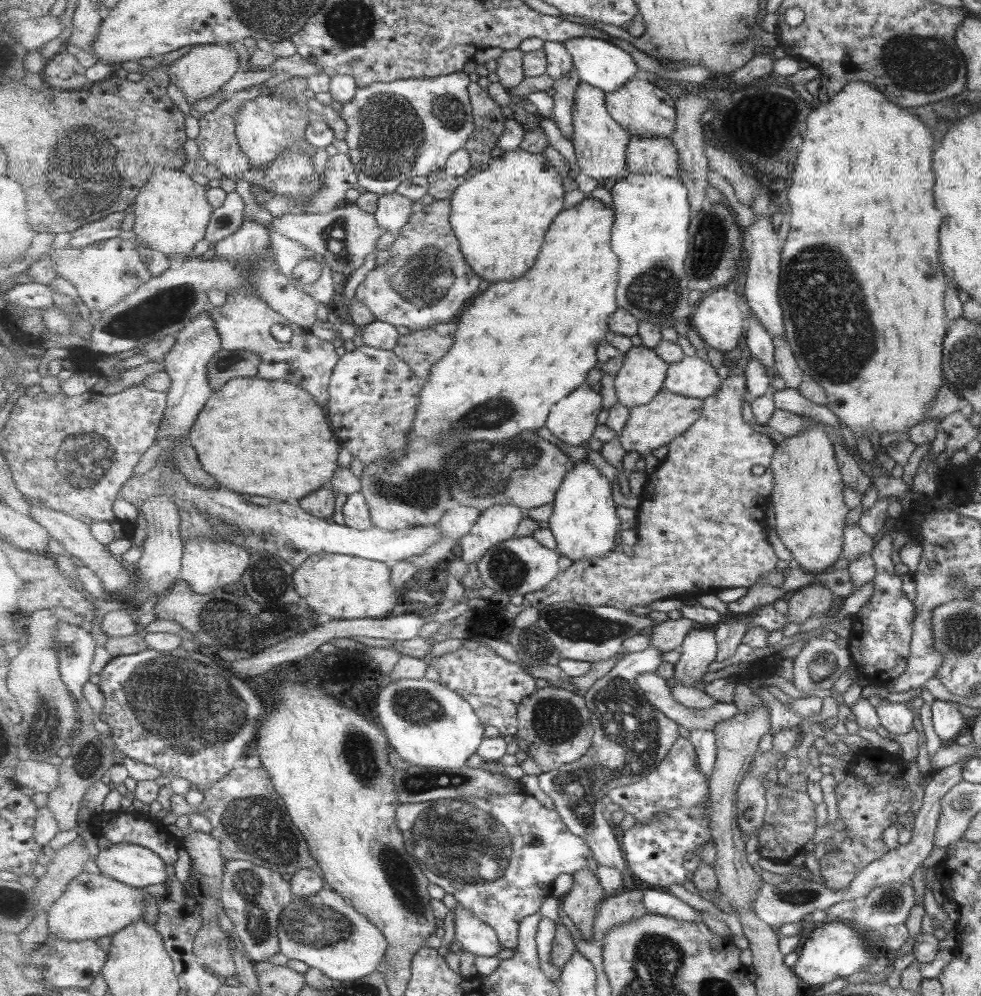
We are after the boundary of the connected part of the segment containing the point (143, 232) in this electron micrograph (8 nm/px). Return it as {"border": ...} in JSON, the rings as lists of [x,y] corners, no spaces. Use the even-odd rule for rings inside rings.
{"border":[[[158,168],[142,189],[135,204],[133,231],[146,246],[169,256],[188,256],[206,238],[215,208],[209,203],[208,190],[197,185],[191,175],[174,168]]]}

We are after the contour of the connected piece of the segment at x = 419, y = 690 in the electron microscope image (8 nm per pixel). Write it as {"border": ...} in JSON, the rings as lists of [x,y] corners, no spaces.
{"border":[[[423,679],[393,680],[377,699],[378,722],[403,760],[440,771],[466,766],[483,742],[485,725],[472,704],[447,685]]]}

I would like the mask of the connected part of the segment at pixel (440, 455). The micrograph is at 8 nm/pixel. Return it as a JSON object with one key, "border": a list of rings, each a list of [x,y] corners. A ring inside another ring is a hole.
{"border":[[[591,196],[584,198],[573,207],[569,207],[565,212],[561,212],[561,216],[557,216],[557,220],[553,222],[553,228],[547,232],[547,244],[545,244],[545,248],[543,248],[543,252],[541,252],[535,268],[531,268],[529,274],[523,276],[521,280],[493,284],[487,290],[489,294],[485,292],[483,296],[475,298],[475,302],[472,302],[469,308],[463,312],[461,320],[458,321],[459,326],[461,324],[463,326],[457,331],[453,348],[449,351],[449,354],[446,354],[432,368],[432,375],[429,377],[429,380],[422,383],[417,418],[415,419],[412,430],[409,431],[410,443],[408,453],[402,456],[402,458],[372,462],[361,473],[362,493],[365,495],[370,506],[374,527],[389,530],[389,532],[399,532],[409,528],[439,525],[440,520],[446,513],[443,506],[447,508],[447,504],[454,501],[452,492],[450,491],[447,478],[448,469],[445,462],[445,458],[451,456],[451,452],[455,452],[457,448],[464,447],[465,443],[473,442],[473,440],[487,440],[491,444],[493,442],[502,443],[504,440],[513,438],[523,431],[536,432],[539,428],[546,426],[550,412],[560,400],[567,398],[573,391],[576,391],[582,384],[585,384],[589,372],[597,366],[598,347],[610,332],[609,319],[619,308],[616,292],[620,283],[620,260],[617,253],[612,249],[612,232],[615,226],[616,214],[617,211],[614,206],[607,206],[607,204],[603,204],[603,202]]]}

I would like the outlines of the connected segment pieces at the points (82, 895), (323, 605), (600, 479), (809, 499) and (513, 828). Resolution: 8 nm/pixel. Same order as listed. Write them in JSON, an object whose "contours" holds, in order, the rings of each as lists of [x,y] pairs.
{"contours":[[[[83,872],[69,883],[64,895],[47,910],[50,936],[79,941],[112,936],[142,918],[147,895],[145,889],[135,888],[102,872]]],[[[319,553],[313,554],[294,573],[293,580],[296,584],[296,592],[302,597],[304,605],[319,614],[329,614],[325,618],[333,616],[335,620],[351,620],[351,618],[383,618],[393,612],[393,608],[399,604],[398,588],[392,581],[391,566],[387,563],[375,560],[363,559],[357,556],[343,554]]],[[[586,459],[577,461],[576,467],[565,477],[553,504],[554,513],[549,523],[560,555],[575,563],[603,559],[614,552],[621,520],[617,516],[612,486],[594,464]]],[[[810,426],[777,445],[772,462],[776,476],[771,498],[776,522],[773,532],[777,533],[801,571],[821,574],[821,570],[827,570],[827,566],[841,556],[843,522],[849,512],[844,496],[841,496],[844,488],[839,478],[840,470],[837,470],[835,449],[819,426]]],[[[502,774],[514,792],[494,798],[440,799],[429,803],[403,803],[398,808],[397,824],[404,833],[406,848],[429,877],[451,894],[462,908],[470,910],[483,922],[492,926],[503,948],[517,948],[519,924],[525,917],[539,912],[543,902],[553,895],[554,882],[560,874],[572,874],[591,867],[596,862],[595,853],[588,841],[568,829],[557,810],[545,808],[537,798],[525,792],[516,792],[519,781]]]]}

